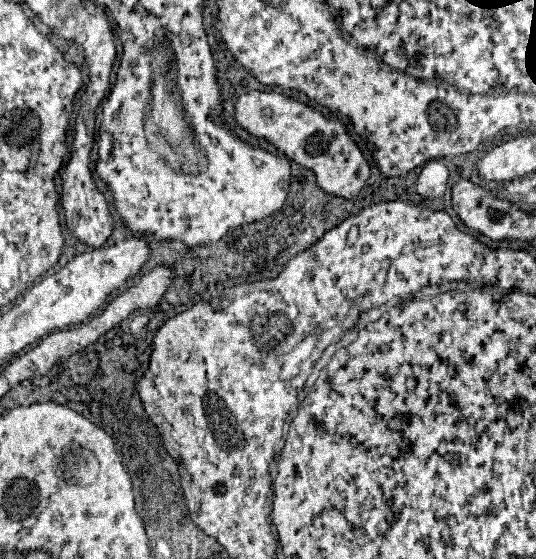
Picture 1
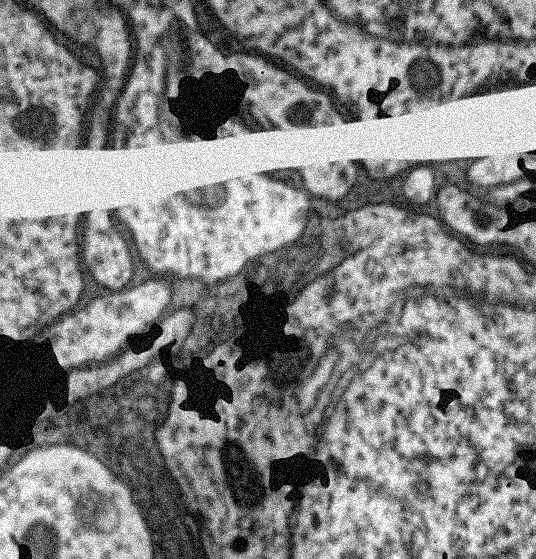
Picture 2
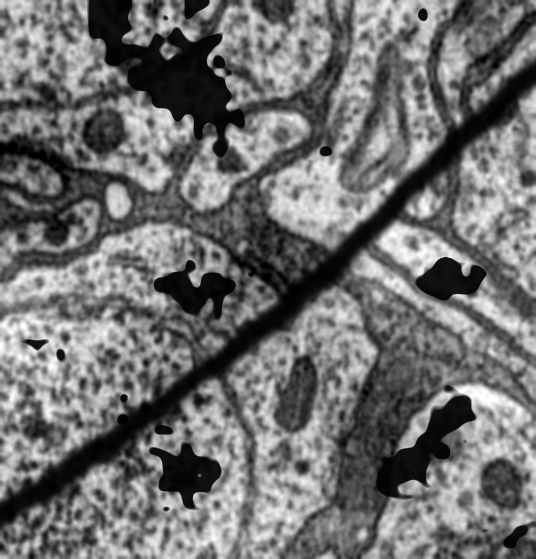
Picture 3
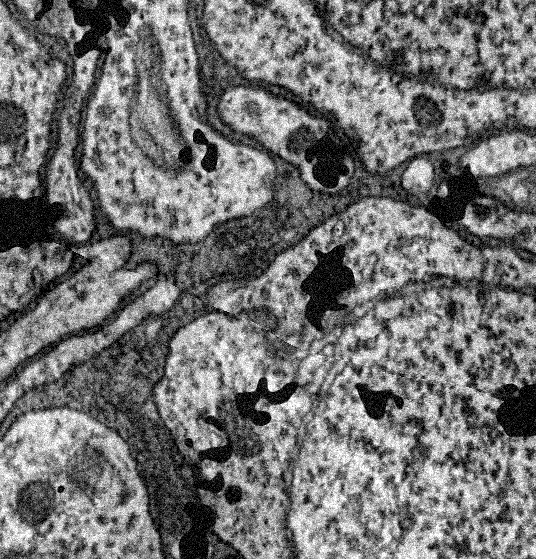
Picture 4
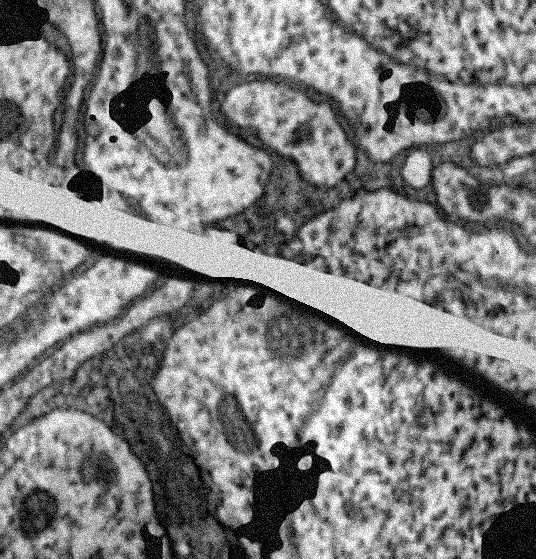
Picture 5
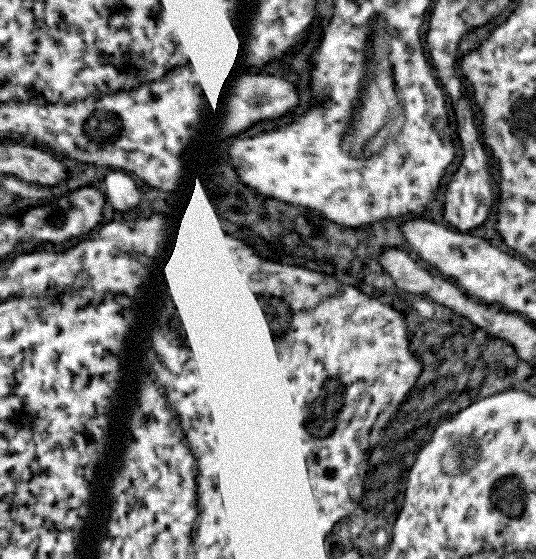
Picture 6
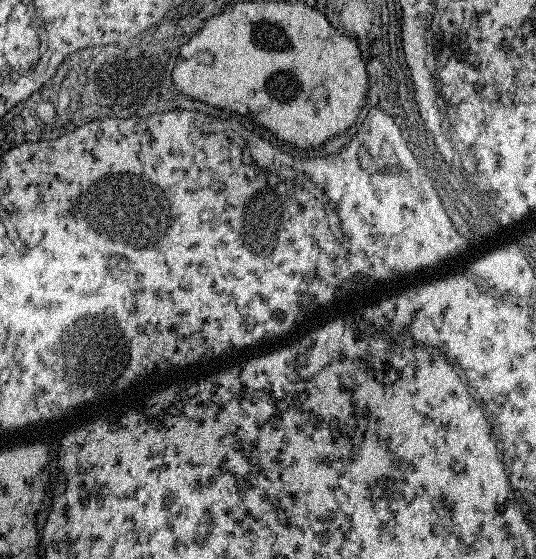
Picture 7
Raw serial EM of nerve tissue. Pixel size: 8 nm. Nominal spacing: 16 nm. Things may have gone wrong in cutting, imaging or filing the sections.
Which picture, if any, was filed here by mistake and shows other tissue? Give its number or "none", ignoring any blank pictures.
7

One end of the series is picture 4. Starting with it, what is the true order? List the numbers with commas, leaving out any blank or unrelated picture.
4, 1, 2, 6, 3, 5

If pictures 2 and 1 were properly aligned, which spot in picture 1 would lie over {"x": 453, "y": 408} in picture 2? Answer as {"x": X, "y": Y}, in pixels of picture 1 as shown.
{"x": 434, "y": 364}

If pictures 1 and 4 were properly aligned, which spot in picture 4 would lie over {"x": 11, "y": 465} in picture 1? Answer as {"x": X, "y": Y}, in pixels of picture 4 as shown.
{"x": 25, "y": 470}

